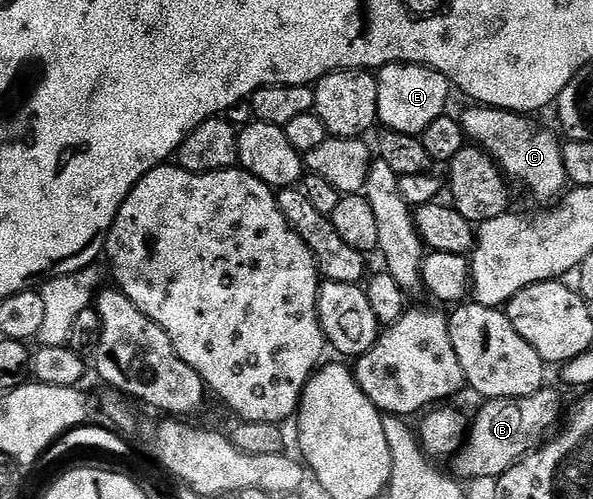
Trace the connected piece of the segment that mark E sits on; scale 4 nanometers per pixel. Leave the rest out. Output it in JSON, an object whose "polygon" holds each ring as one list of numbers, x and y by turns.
{"polygon":[[394,62,382,66,377,71,378,125,393,132,422,136,425,128,433,124,433,120,448,113,447,101,451,94,453,95,451,83,433,68,418,66,412,62]]}

